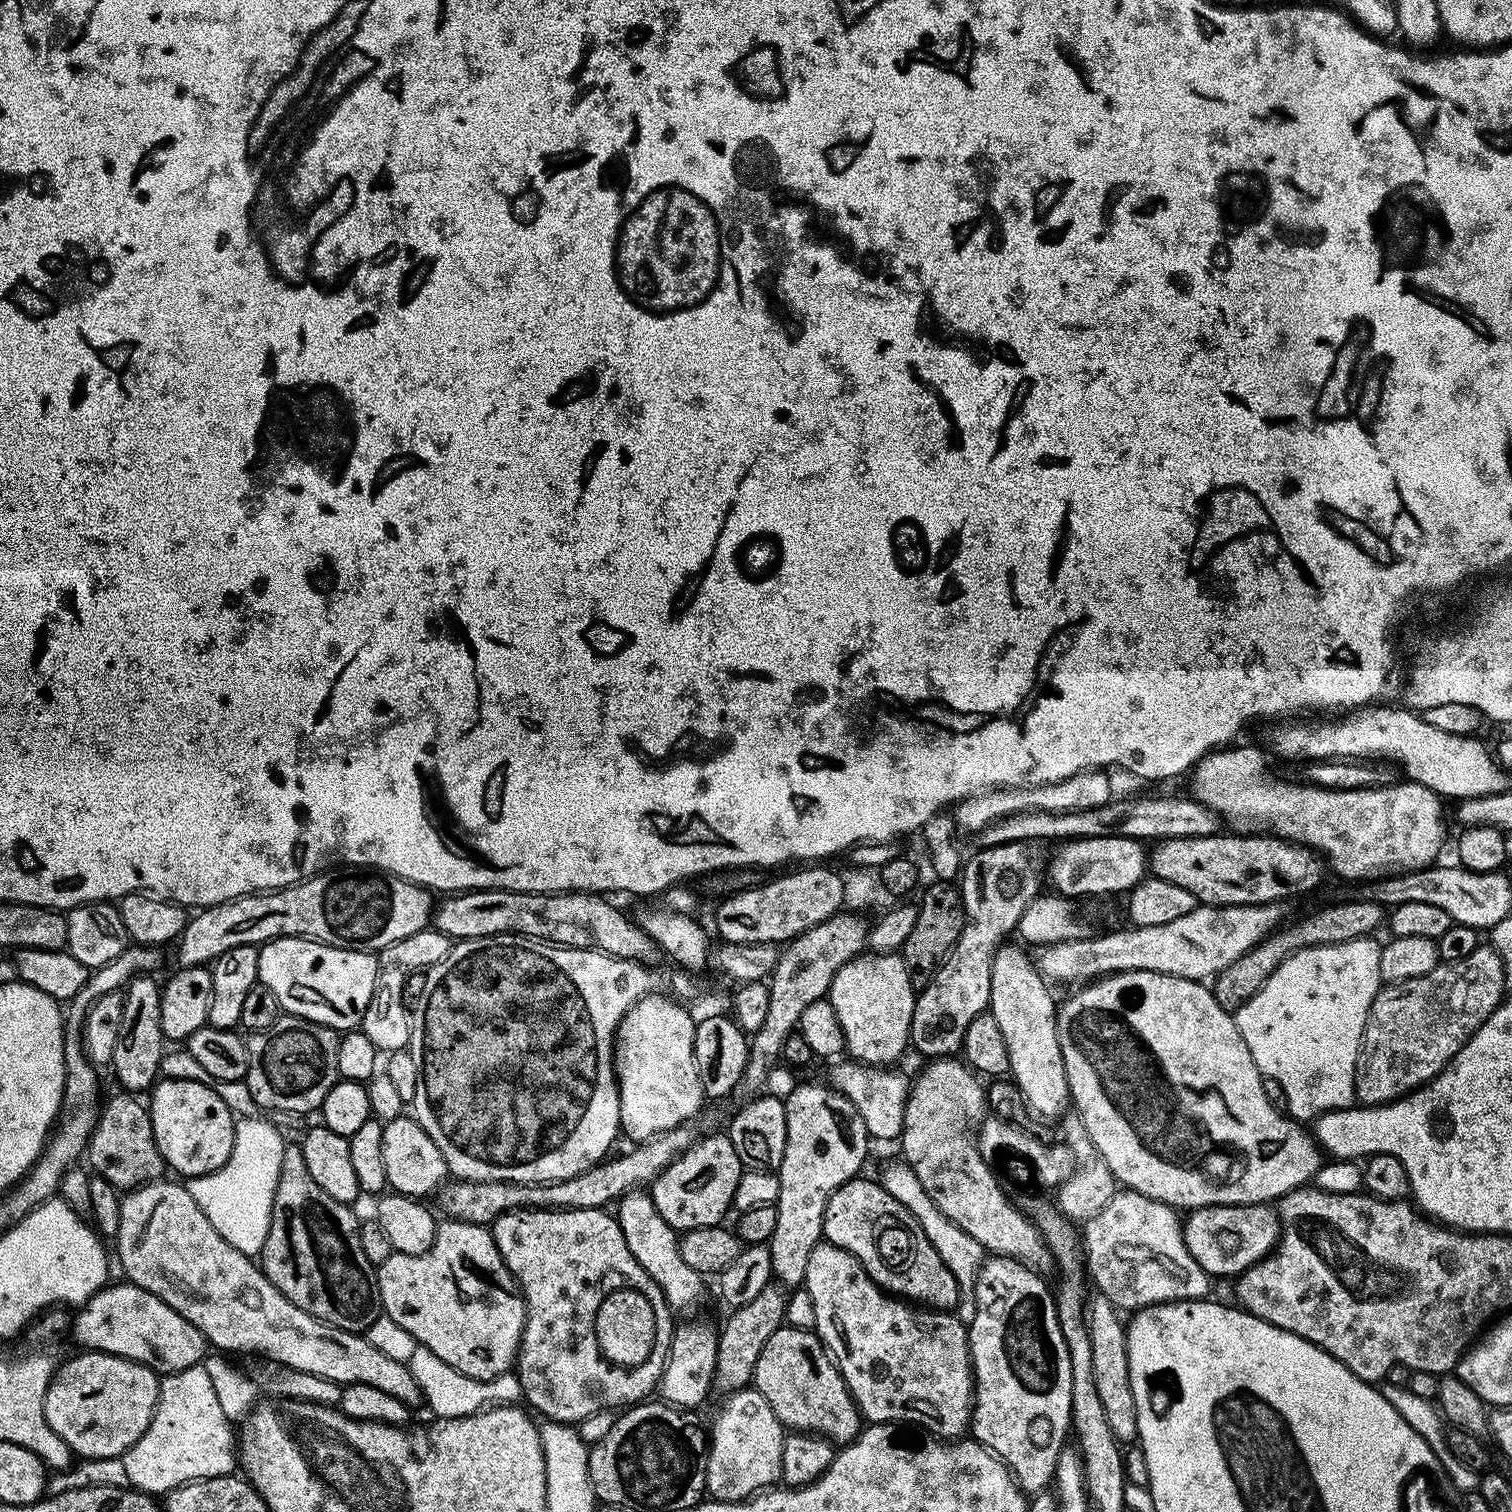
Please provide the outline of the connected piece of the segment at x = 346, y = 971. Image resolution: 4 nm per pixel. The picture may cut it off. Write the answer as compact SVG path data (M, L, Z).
M297 934L270 940L260 948L258 980L274 990L274 998L278 998L281 1009L287 1015L300 1016L315 1024L324 1024L327 1028L334 1028L337 1033L343 1034L363 1025L366 1006L370 1006L370 998L374 994L377 967L378 960L373 953L352 952L346 946L325 944L316 938L306 942L305 937Z

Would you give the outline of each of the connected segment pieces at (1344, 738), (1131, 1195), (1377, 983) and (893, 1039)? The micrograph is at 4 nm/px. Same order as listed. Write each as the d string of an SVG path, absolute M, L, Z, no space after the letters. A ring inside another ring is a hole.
M1365 706L1362 708L1357 708L1355 710L1349 711L1347 714L1341 715L1339 718L1324 718L1321 724L1307 724L1307 719L1300 718L1295 722L1276 722L1271 725L1272 728L1268 732L1268 740L1272 743L1272 748L1280 756L1285 756L1288 760L1316 760L1316 762L1323 761L1359 761L1359 762L1390 762L1386 760L1393 760L1396 764L1401 764L1404 767L1404 772L1409 781L1421 784L1426 786L1431 792L1436 793L1437 796L1441 798L1447 798L1449 796L1453 802L1459 802L1466 799L1474 799L1479 796L1488 796L1488 795L1498 795L1502 792L1509 791L1510 784L1508 784L1508 779L1510 779L1509 773L1504 770L1497 763L1497 758L1490 751L1490 748L1487 748L1480 740L1471 740L1468 736L1455 736L1452 732L1447 732L1444 728L1435 728L1432 724L1427 724L1424 720L1419 720L1417 713L1415 711L1409 710L1407 707L1399 706L1400 708L1388 708L1392 706Z
M1120 1190L1110 1198L1104 1209L1095 1214L1082 1228L1082 1248L1086 1253L1086 1272L1096 1283L1095 1291L1117 1309L1139 1310L1155 1304L1172 1304L1175 1300L1202 1300L1209 1295L1210 1277L1198 1266L1184 1241L1182 1220L1177 1209L1161 1200L1146 1198L1137 1192Z
M1363 938L1341 944L1314 945L1312 948L1300 949L1292 956L1285 956L1284 961L1272 971L1270 978L1266 978L1262 987L1245 1004L1241 1004L1239 1008L1235 1009L1236 1025L1246 1046L1250 1046L1250 1058L1254 1058L1256 1068L1260 1071L1261 1076L1273 1079L1274 1082L1278 1082L1278 1086L1282 1086L1287 1111L1301 1122L1311 1121L1313 1118L1321 1116L1323 1112L1336 1112L1339 1108L1353 1107L1356 1100L1356 1063L1360 1053L1360 1043L1364 1037L1364 1027L1368 1021L1370 1006L1382 987L1380 978L1382 944L1381 941L1372 939Z
M882 952L861 954L844 964L832 978L826 999L833 1006L837 1022L844 1035L844 1047L853 1061L865 1066L892 1066L910 1044L908 1031L914 1014L914 1002L918 998L912 987L912 980L904 965L903 955Z

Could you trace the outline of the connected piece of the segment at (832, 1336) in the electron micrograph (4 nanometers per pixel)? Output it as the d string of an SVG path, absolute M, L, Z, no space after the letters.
M827 1242L821 1243L812 1249L810 1258L806 1262L806 1274L802 1285L803 1291L808 1291L808 1298L812 1301L812 1320L816 1337L822 1342L822 1346L828 1352L833 1364L840 1370L840 1377L846 1382L850 1390L856 1388L868 1388L868 1412L866 1408L866 1420L868 1424L891 1424L899 1422L905 1426L917 1424L920 1428L925 1428L925 1433L936 1438L960 1438L969 1431L974 1407L974 1377L972 1375L972 1355L968 1349L968 1324L960 1321L958 1317L952 1316L948 1310L933 1310L928 1306L913 1306L903 1299L897 1298L879 1288L878 1285L869 1278L868 1272L858 1262L854 1254L840 1249Z

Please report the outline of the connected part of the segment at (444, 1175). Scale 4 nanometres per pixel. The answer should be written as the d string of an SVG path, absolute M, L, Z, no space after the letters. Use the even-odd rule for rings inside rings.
M402 1114L384 1124L382 1134L382 1162L386 1166L388 1188L393 1193L413 1198L428 1198L449 1179L450 1173L442 1150L434 1146L430 1134L411 1115Z

